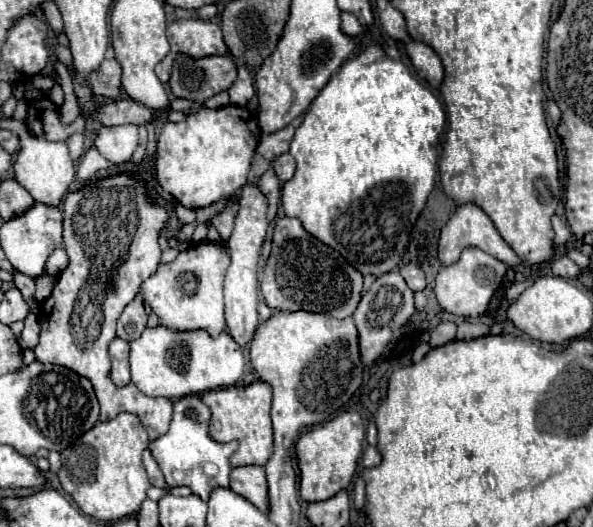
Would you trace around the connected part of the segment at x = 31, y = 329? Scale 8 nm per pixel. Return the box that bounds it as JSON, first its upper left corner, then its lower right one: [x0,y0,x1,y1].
[19,313,41,349]

